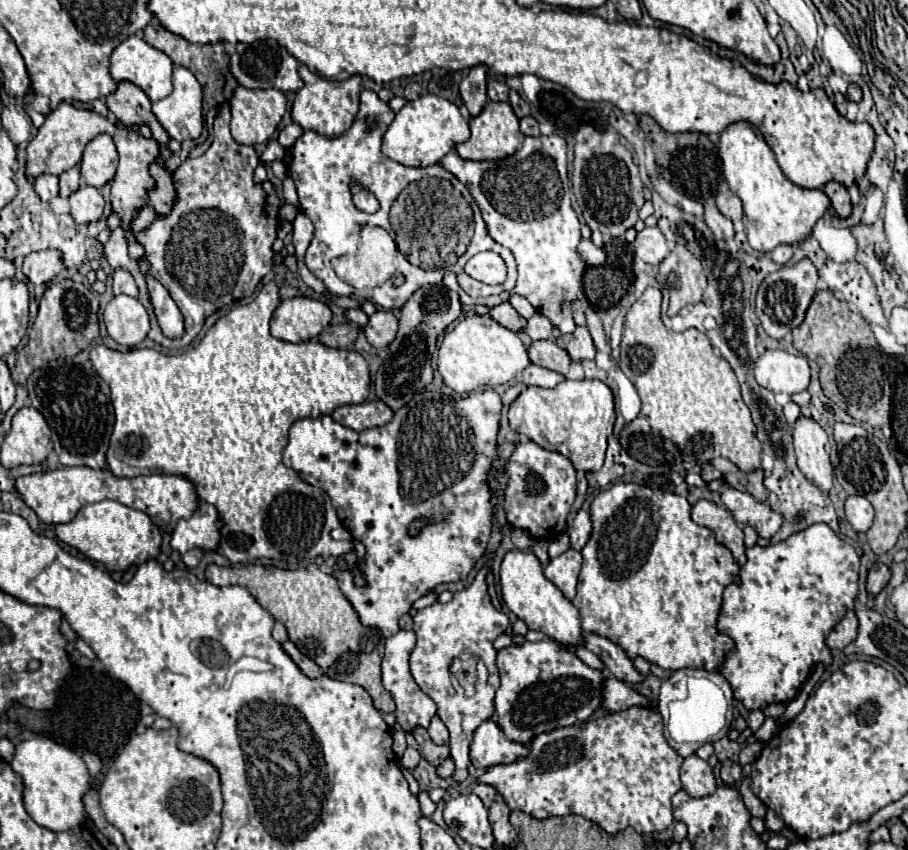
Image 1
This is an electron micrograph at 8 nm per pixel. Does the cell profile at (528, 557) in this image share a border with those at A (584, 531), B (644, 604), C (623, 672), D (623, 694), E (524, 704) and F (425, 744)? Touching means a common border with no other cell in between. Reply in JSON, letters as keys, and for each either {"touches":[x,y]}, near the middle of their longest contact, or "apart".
{"A":"apart","B":{"touches":[579,614]},"C":{"touches":[581,637]},"D":"apart","E":{"touches":[556,641]},"F":"apart"}

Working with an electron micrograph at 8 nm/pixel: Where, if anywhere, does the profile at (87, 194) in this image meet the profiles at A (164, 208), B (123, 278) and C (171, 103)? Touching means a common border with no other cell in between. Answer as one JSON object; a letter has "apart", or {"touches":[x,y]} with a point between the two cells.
{"A":"apart","B":"apart","C":"apart"}

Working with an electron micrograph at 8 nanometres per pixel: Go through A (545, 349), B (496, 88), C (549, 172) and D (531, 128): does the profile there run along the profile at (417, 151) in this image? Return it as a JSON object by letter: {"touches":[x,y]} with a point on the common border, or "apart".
{"A":"apart","B":"apart","C":{"touches":[446,154]},"D":"apart"}

